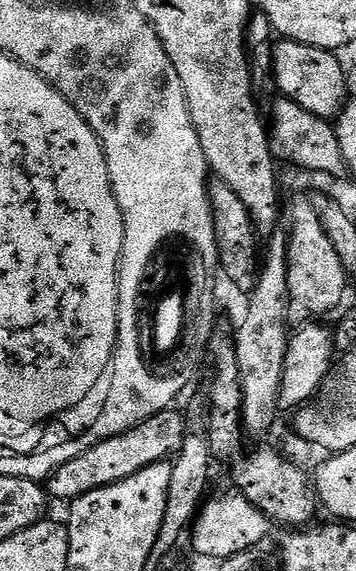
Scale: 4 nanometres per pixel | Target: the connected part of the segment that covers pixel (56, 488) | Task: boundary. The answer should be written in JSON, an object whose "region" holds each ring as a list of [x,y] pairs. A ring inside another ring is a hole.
{"region":[[[169,408],[150,416],[142,424],[124,434],[110,436],[94,448],[86,448],[82,456],[74,456],[74,460],[66,460],[62,468],[53,472],[54,480],[46,480],[49,499],[56,498],[63,504],[71,504],[74,499],[86,496],[86,492],[94,492],[98,488],[106,488],[110,484],[118,484],[134,472],[142,468],[150,468],[150,464],[168,462],[182,448],[182,436],[185,433],[183,413],[176,408]]]}

